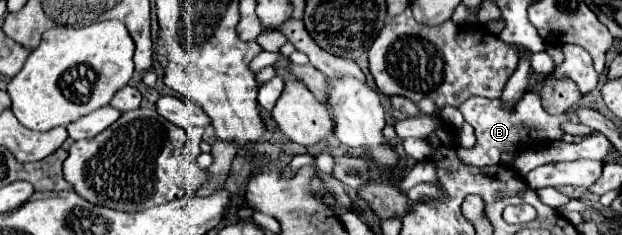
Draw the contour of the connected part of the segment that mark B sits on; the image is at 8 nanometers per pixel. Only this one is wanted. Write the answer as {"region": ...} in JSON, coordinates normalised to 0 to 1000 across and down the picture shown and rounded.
{"region":[[[847,387],[828,447],[815,447],[805,413],[783,421],[783,413],[757,413],[738,447],[744,506],[762,545],[767,617],[760,634],[738,634],[738,668],[744,694],[754,702],[796,702],[805,685],[809,651],[828,651],[831,634],[850,634],[857,617],[873,617],[883,600],[895,600],[905,583],[902,532],[915,515],[915,489],[905,481],[899,498],[883,489],[873,447],[870,413],[860,387]]]}

